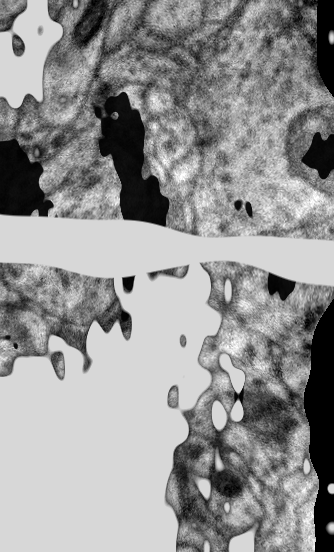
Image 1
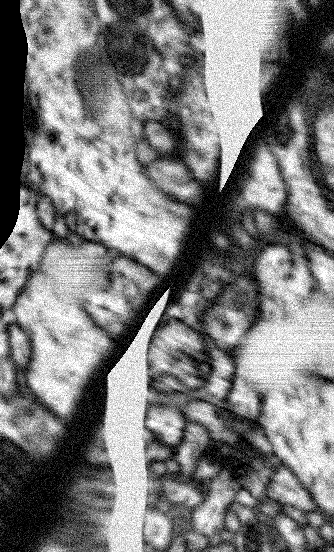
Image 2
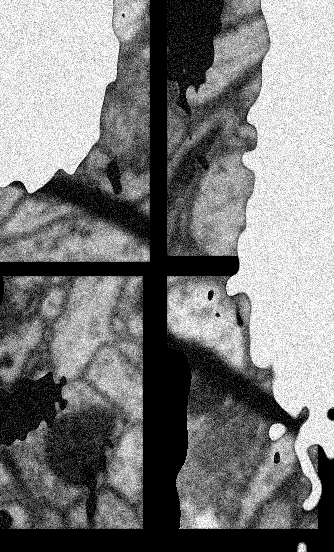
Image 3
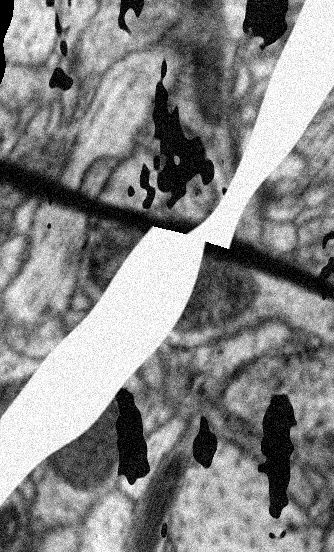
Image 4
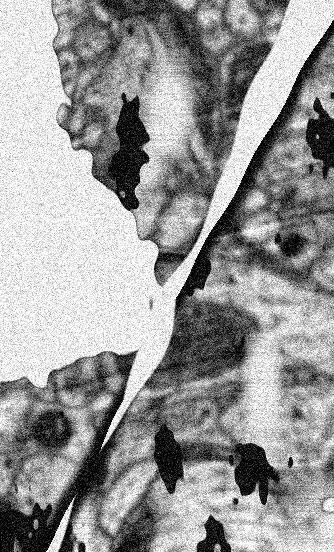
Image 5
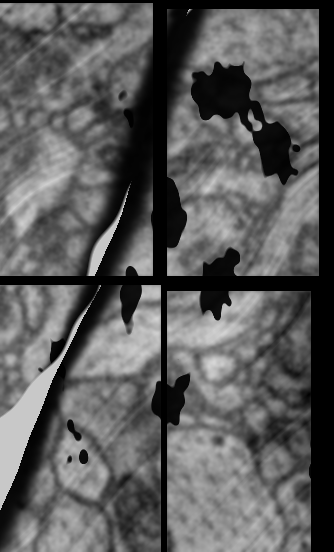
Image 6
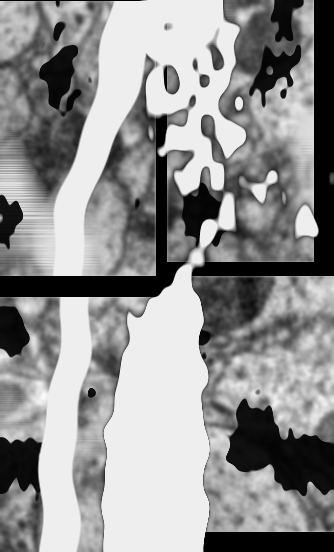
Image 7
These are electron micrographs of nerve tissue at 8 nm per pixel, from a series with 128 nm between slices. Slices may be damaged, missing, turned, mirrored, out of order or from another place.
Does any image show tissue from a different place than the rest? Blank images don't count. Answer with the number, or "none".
2

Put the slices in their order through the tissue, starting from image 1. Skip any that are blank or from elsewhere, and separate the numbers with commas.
1, 7, 5, 4, 3, 6

